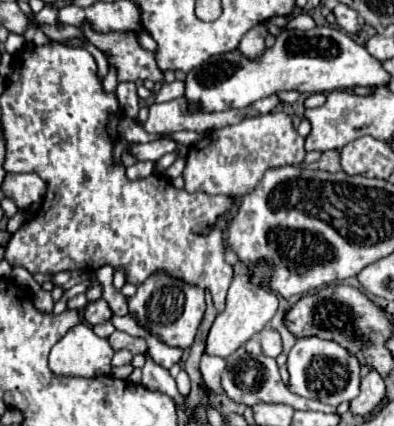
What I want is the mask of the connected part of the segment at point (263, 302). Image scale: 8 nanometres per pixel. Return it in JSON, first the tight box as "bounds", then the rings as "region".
{"bounds":[206,275,278,357],"region":[[[234,275],[226,297],[226,309],[216,315],[212,329],[208,333],[206,353],[228,357],[238,347],[242,347],[248,339],[258,335],[264,329],[264,325],[274,317],[276,309],[278,309],[278,295],[274,291],[254,285],[250,275]]]}

